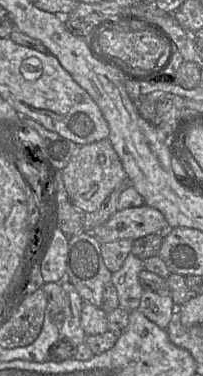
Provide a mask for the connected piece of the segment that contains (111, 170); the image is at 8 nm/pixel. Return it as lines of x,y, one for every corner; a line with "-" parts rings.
108,139
80,145
61,171
64,187
71,203
85,213
95,212
126,178
120,159

